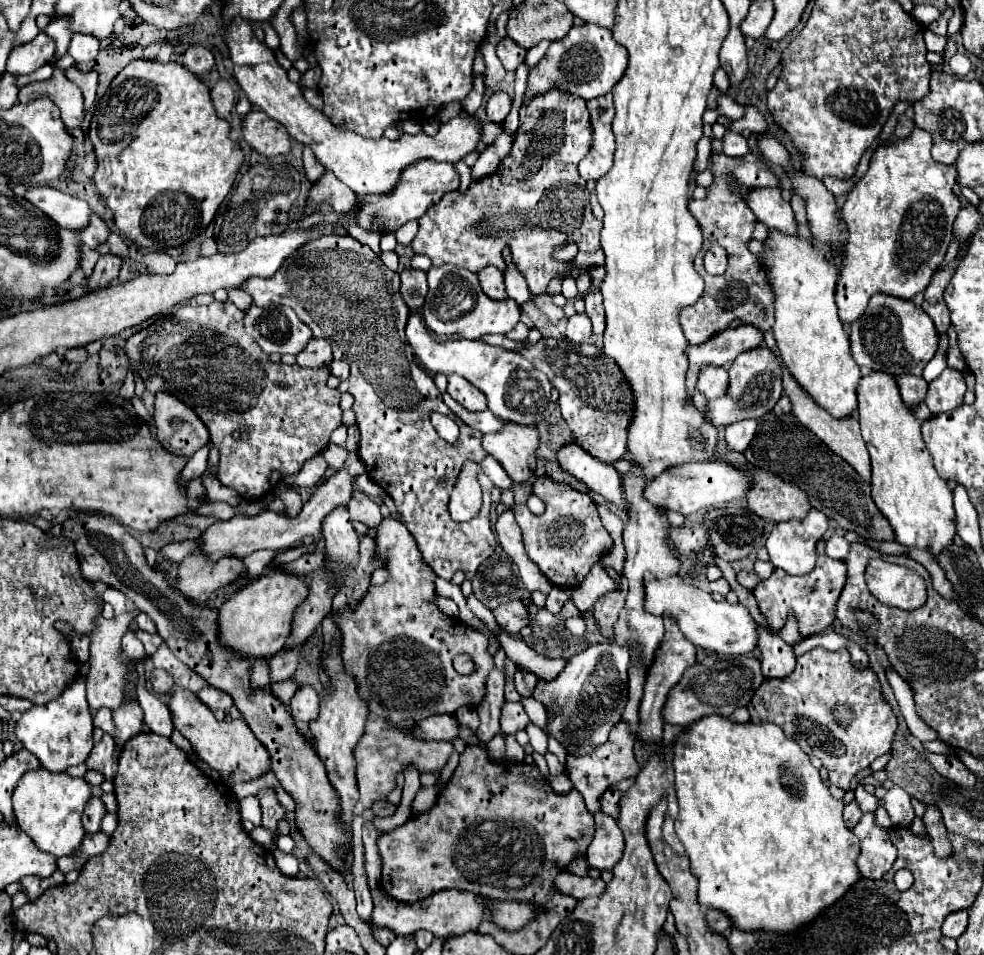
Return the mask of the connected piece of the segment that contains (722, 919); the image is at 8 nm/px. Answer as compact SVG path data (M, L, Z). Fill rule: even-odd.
M706 909L706 917L708 917L708 925L712 931L716 933L724 933L726 929L732 927L732 921L726 913L718 913L716 909Z

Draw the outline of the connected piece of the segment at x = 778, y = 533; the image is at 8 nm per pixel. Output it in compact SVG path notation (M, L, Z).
M810 509L810 513L796 521L784 521L776 523L770 537L766 539L766 549L770 553L770 563L774 567L784 569L788 575L804 575L810 573L816 567L816 541L822 539L822 535L828 529L828 517L820 513L818 509Z

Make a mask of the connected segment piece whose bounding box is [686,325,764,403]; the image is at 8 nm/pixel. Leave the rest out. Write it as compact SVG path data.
M740 325L736 329L728 327L720 333L716 333L716 337L704 341L704 345L688 345L686 353L688 353L688 375L686 377L686 393L688 393L688 403L692 403L694 397L694 389L696 389L696 373L706 365L724 365L734 361L740 353L760 347L764 341L764 335L752 327L752 325Z

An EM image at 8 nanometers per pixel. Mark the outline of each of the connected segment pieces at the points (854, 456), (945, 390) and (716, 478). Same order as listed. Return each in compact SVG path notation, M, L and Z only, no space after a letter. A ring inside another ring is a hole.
M782 367L782 387L784 387L782 393L786 397L790 397L790 401L792 401L792 415L800 423L804 423L804 427L810 429L820 441L824 441L824 445L828 445L836 455L840 455L844 461L848 461L868 481L870 479L870 457L868 457L866 443L862 441L862 435L860 435L860 429L858 429L858 419L854 419L854 417L846 417L846 419L832 417L812 397L808 397L808 393L796 383L796 379L788 373L786 367Z
M946 367L934 381L928 383L928 393L924 403L934 415L938 415L962 405L964 393L966 393L964 375L956 369Z
M684 463L674 465L672 469L660 473L660 477L652 477L644 489L644 497L652 501L652 505L660 505L660 509L678 511L682 515L696 513L710 505L724 505L732 499L742 499L750 487L750 479L740 471L726 463Z

